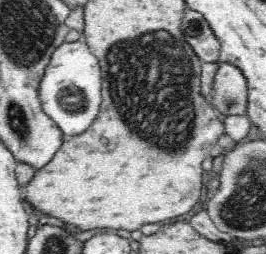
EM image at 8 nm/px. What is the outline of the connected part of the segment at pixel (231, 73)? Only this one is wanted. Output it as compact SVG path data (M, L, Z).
M218 61L210 102L218 113L226 116L246 115L248 83L243 71L235 64Z

